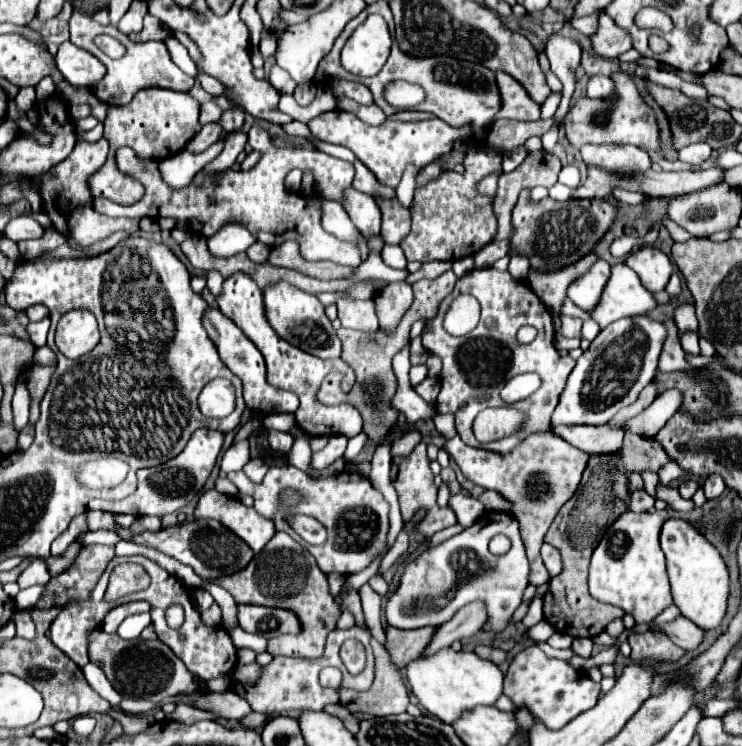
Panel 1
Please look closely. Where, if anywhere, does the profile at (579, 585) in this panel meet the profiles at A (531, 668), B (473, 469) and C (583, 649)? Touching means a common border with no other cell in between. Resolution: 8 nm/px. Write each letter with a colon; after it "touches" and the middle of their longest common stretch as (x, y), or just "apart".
A: apart
B: touches (568, 500)
C: touches (583, 637)

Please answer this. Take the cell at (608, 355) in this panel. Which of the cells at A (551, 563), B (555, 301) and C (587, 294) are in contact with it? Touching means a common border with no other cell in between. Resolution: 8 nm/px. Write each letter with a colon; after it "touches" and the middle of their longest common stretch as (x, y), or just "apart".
A: apart
B: apart
C: apart

